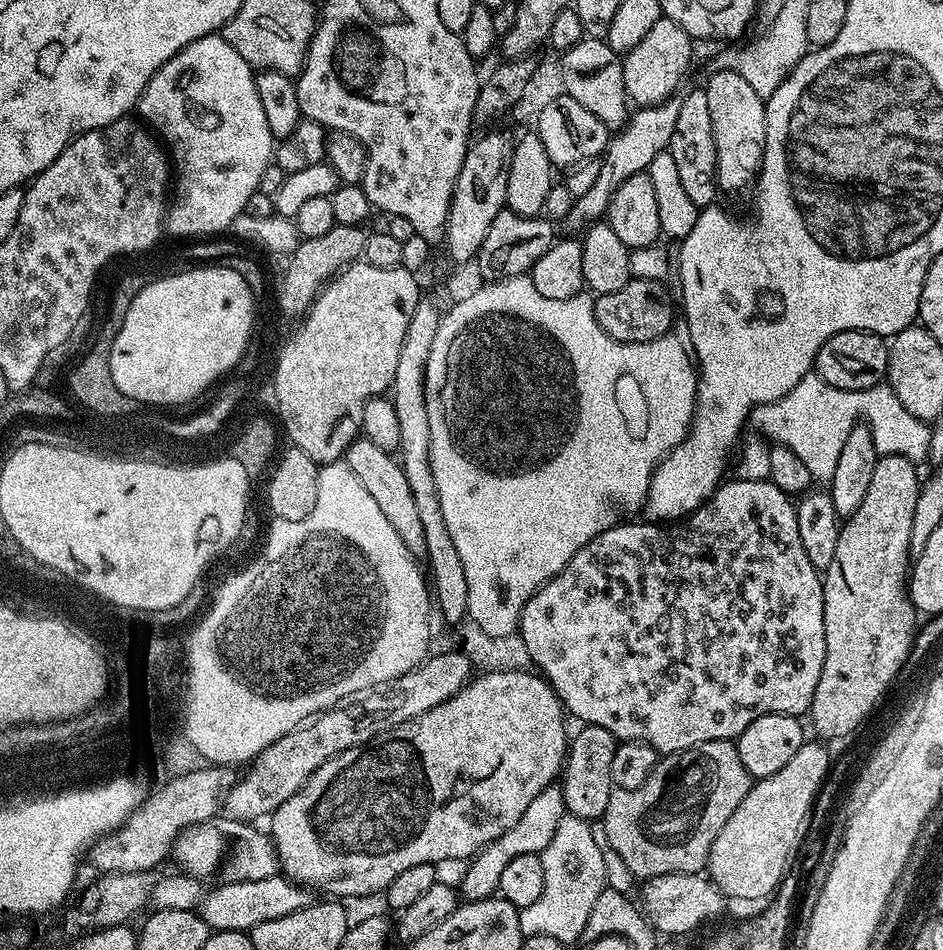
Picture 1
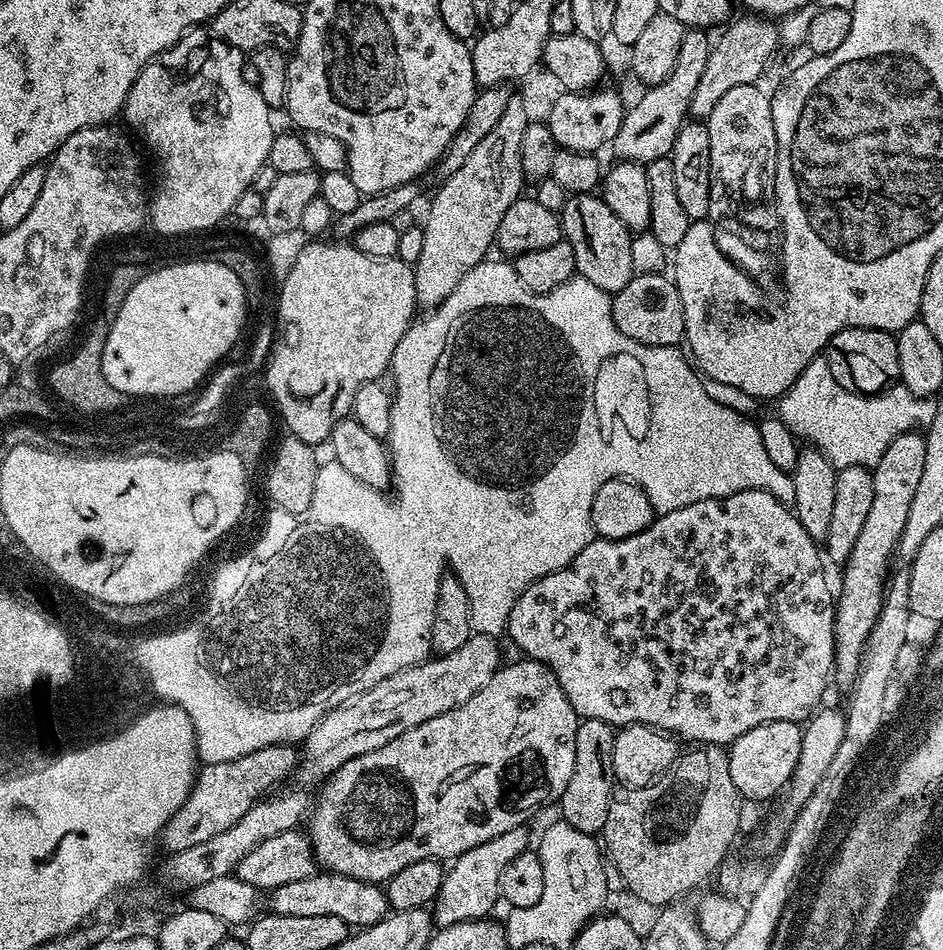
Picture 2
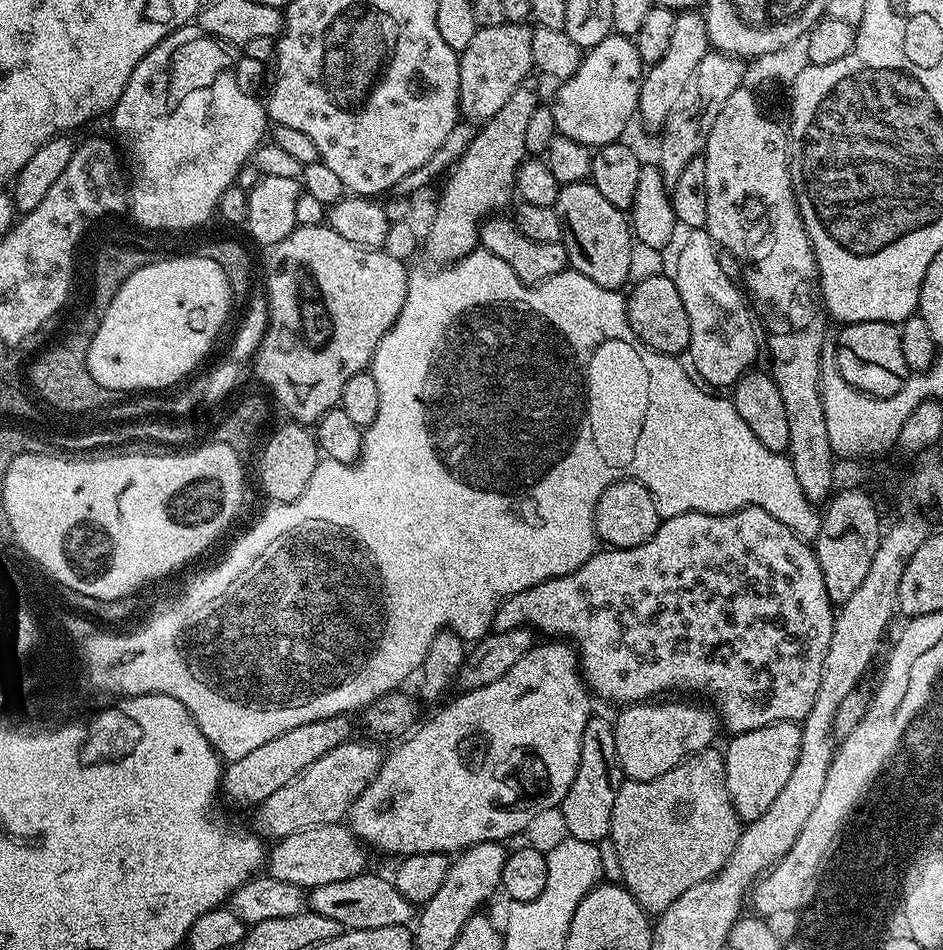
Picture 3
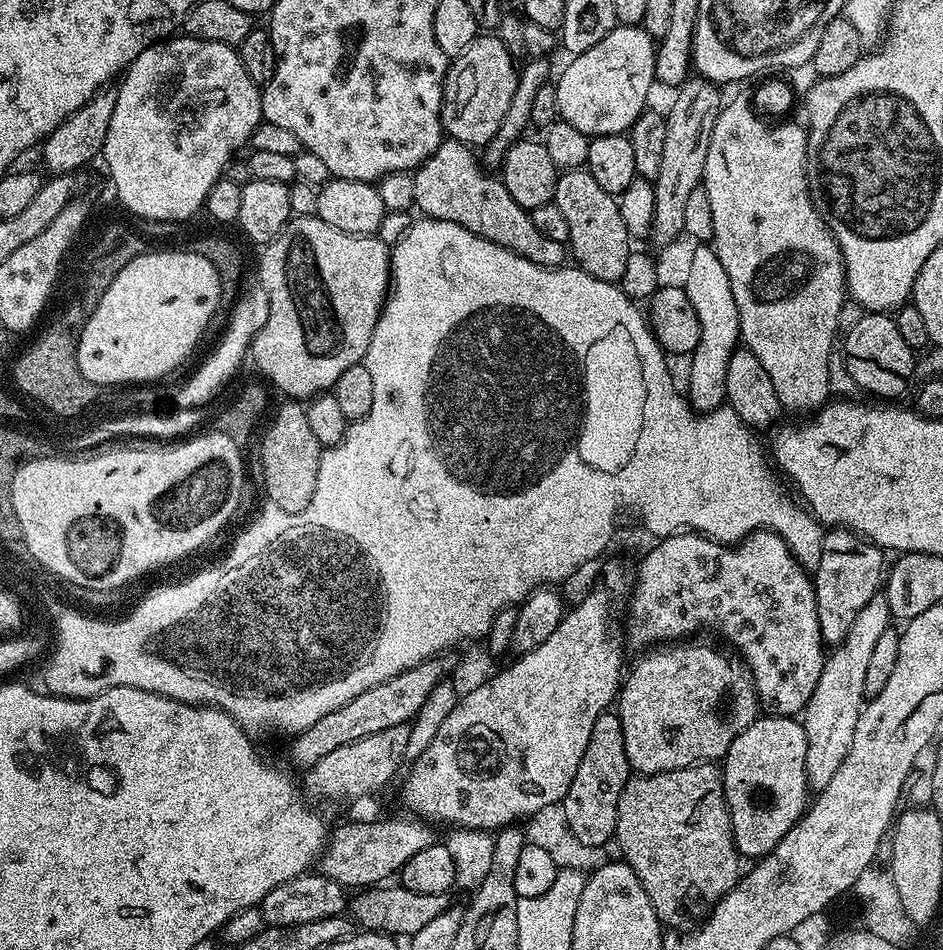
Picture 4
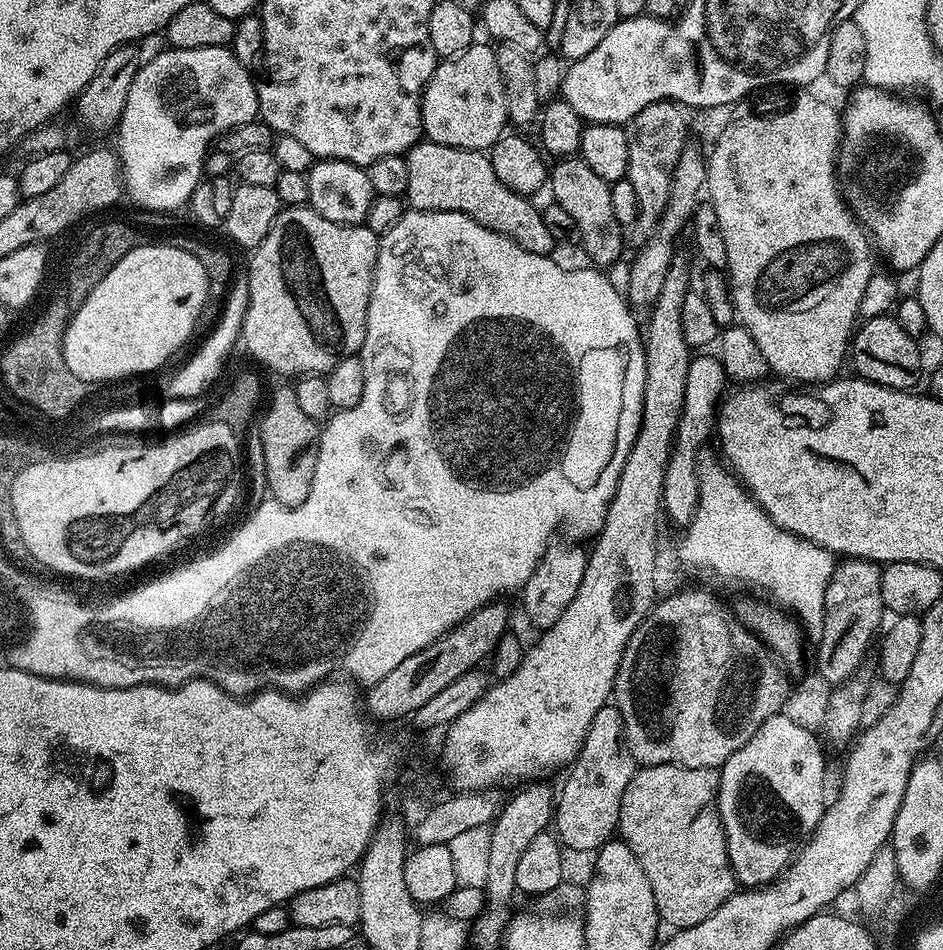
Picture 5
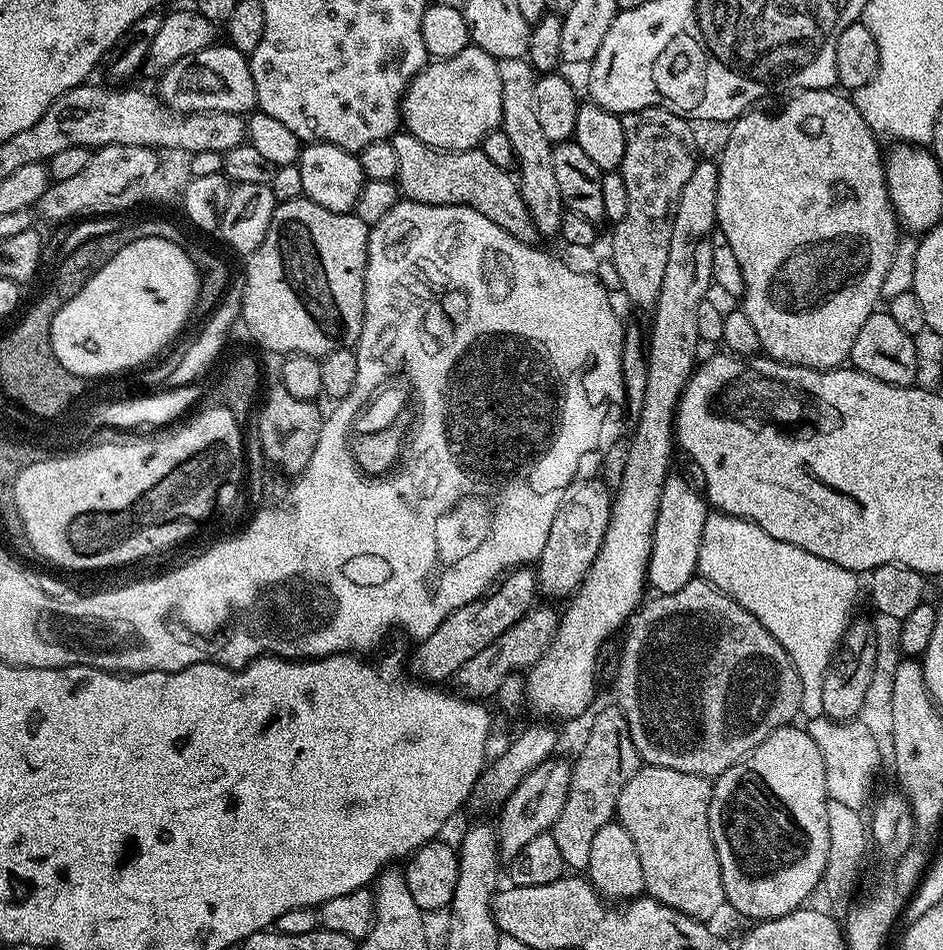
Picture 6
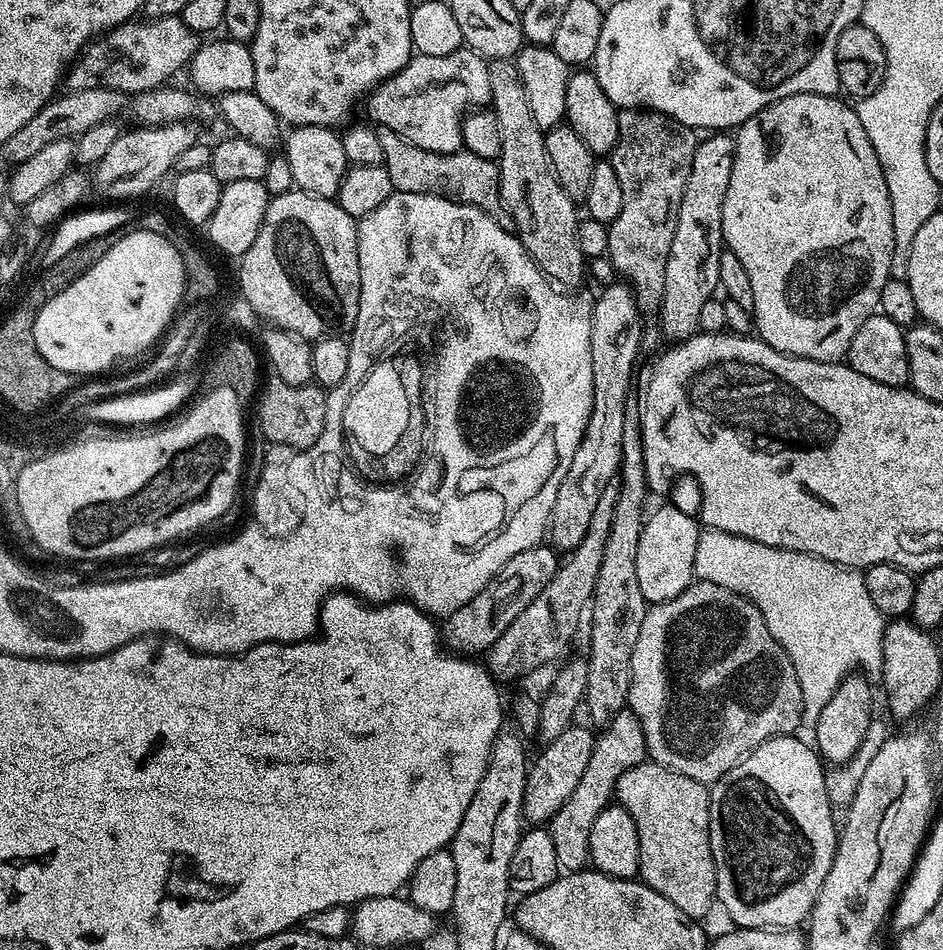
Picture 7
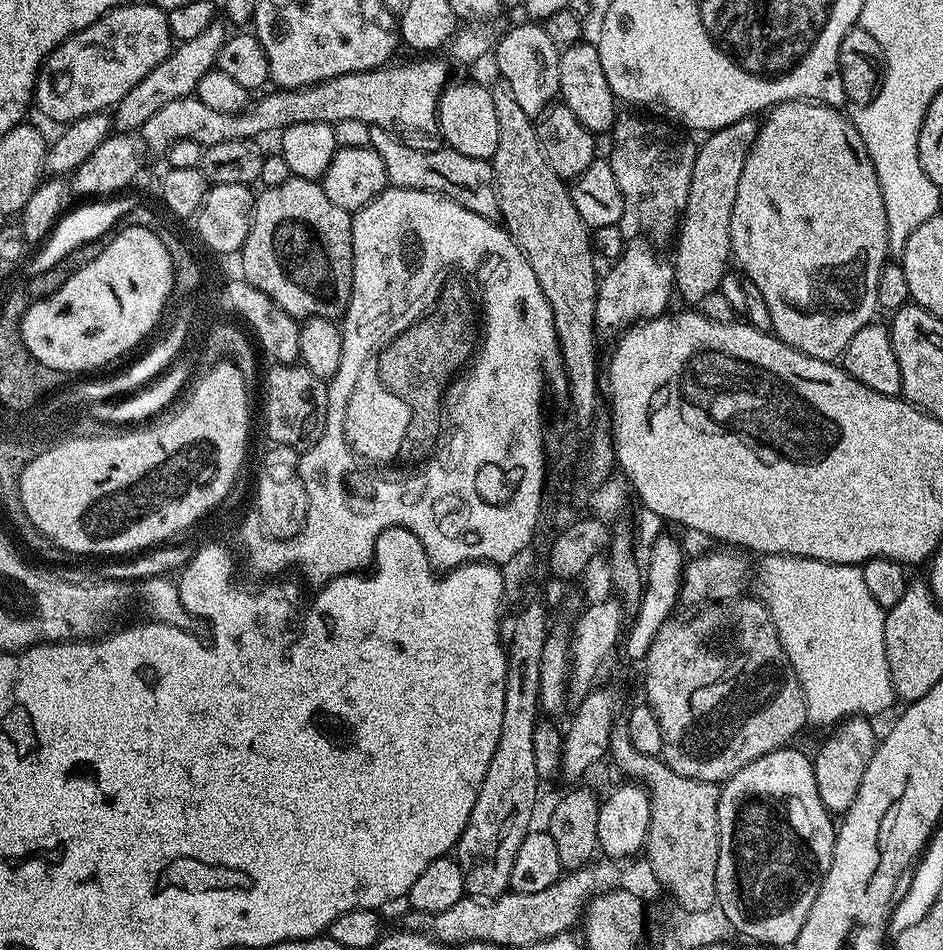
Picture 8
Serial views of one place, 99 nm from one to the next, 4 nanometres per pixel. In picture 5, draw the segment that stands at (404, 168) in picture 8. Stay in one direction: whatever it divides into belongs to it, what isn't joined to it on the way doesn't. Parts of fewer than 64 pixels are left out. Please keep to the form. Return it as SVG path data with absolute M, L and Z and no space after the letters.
M425 139L406 154L406 171L410 173L406 185L406 200L417 212L457 212L474 218L482 226L510 238L522 250L543 256L555 253L558 242L550 234L543 211L532 205L527 196L510 190L494 174L491 159L474 148L455 148L435 144Z

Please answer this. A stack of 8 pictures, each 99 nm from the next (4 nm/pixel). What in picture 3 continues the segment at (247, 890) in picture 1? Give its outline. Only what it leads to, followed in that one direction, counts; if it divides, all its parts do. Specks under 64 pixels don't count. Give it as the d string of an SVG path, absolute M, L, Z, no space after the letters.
M365 874L346 878L342 882L329 882L327 886L311 889L307 893L306 904L311 911L326 914L326 918L334 918L334 922L338 922L341 929L344 930L378 930L382 926L408 926L414 920L414 905L406 898L402 898L402 894L398 894L398 890L387 875L371 876L371 874Z

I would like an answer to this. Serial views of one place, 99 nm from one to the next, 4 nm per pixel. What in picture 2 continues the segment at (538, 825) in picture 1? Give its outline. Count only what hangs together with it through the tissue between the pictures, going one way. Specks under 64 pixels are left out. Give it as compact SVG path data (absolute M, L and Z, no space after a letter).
M524 826L506 830L506 834L490 842L482 842L482 846L474 846L474 850L466 850L451 861L450 867L444 873L442 890L438 890L430 908L437 929L454 926L458 922L482 920L491 913L488 911L495 906L496 900L498 904L501 899L502 870L506 870L506 866L510 866L510 862L514 862L518 854L529 851L528 830Z

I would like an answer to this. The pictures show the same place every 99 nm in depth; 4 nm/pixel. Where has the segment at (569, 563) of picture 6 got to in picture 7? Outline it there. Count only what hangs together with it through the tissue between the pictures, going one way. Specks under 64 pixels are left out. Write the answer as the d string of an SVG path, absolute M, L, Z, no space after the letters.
M627 283L609 284L591 305L592 325L590 326L590 366L594 374L594 394L590 418L586 422L584 437L580 440L578 450L574 450L574 458L566 470L566 478L562 478L562 486L558 486L558 494L554 498L550 517L550 540L557 549L571 550L586 538L586 529L590 527L590 517L598 507L598 497L606 490L606 482L617 475L622 462L622 429L626 423L626 398L634 387L636 356L641 355L640 333L642 331L642 313L636 304L636 293Z

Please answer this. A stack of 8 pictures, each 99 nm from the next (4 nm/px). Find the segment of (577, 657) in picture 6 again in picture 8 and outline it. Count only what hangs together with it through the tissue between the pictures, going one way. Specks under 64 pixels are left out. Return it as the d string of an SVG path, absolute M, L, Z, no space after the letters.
M751 115L743 116L733 124L707 133L696 149L690 194L674 240L674 288L678 296L688 303L685 305L699 306L706 294L719 289L725 272L729 271L732 256L730 214L734 210L734 198L738 198L738 178L742 178L742 166L746 166L748 152L756 140L758 124L753 120Z

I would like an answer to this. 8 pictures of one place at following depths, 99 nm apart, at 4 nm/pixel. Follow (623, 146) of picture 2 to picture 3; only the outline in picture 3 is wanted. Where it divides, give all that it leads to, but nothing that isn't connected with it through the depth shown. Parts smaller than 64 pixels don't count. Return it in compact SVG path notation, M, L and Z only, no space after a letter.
M685 10L676 13L674 18L674 35L670 38L669 49L665 57L651 65L646 71L639 92L637 113L640 119L650 128L661 129L674 110L688 79L694 74L698 63L710 50L708 43L708 27L704 21L704 13L700 10Z

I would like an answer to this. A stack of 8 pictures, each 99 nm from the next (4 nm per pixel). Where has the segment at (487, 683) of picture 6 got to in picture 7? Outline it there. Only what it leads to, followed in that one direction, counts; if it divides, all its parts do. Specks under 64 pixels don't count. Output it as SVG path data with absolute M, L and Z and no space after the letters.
M619 475L612 476L610 482L606 482L606 490L602 490L602 495L598 497L598 507L590 517L586 538L582 538L582 542L571 549L569 556L572 557L565 559L557 568L554 578L542 586L542 594L538 594L538 598L534 598L534 602L530 602L530 606L526 606L526 610L522 610L522 614L510 622L510 626L506 626L502 638L498 638L498 642L494 642L488 649L486 667L493 680L516 680L551 660L559 661L565 655L563 652L571 646L576 636L576 627L580 624L580 615L583 612L585 615L586 609L593 603L603 551L606 550L615 506L618 505L619 488Z

